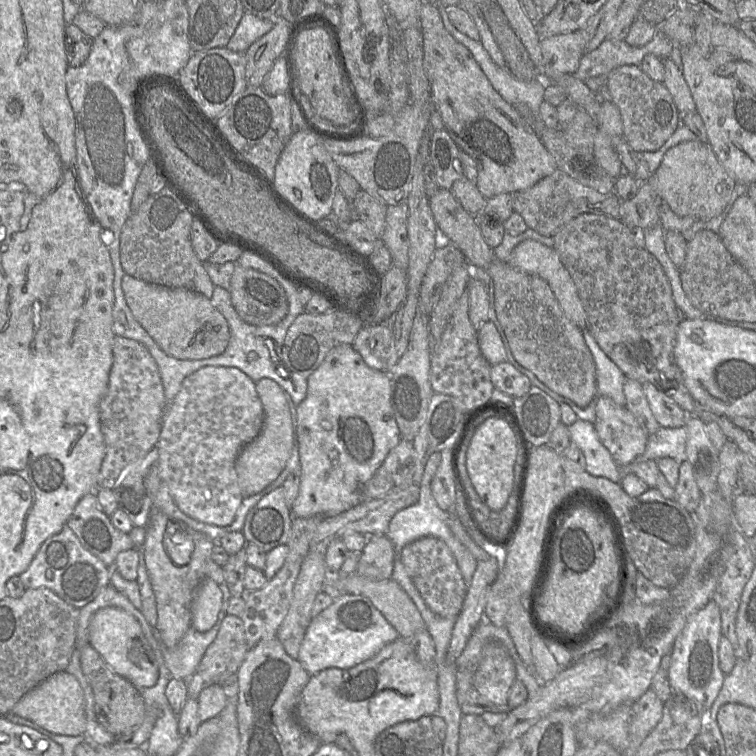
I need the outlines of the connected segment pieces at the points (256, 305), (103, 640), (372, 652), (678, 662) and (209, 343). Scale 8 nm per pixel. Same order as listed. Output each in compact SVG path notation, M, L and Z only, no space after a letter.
M235 263L229 288L232 304L238 315L248 324L255 326L279 323L288 312L288 301L284 289L271 276Z
M117 607L102 608L91 618L89 633L90 644L114 672L138 688L155 685L159 677L159 664L140 623L133 615Z
M342 594L311 619L297 660L311 675L328 668L347 669L372 658L399 637L396 629L367 597Z
M710 600L689 618L670 652L668 680L673 693L685 696L704 710L709 710L713 705L726 676L719 663L721 637L720 609L715 601Z
M126 273L122 278L122 289L134 317L168 355L181 360L199 360L220 355L227 348L230 340L228 322L203 294L151 284Z

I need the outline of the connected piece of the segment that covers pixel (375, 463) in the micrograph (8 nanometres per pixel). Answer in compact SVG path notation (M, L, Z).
M351 344L333 347L307 378L307 393L297 405L300 460L299 492L292 504L294 518L338 515L364 501L364 489L388 453L401 439L391 406L390 375L369 367Z

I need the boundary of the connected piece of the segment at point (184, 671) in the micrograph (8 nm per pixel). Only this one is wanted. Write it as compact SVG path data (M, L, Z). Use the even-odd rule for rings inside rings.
M226 581L220 585L220 588L223 592L223 603L217 622L211 629L200 632L193 626L190 627L179 644L171 650L161 644L161 654L165 665L171 671L172 678L189 680L197 671L207 648L216 638L222 621L228 614L227 608L233 596Z

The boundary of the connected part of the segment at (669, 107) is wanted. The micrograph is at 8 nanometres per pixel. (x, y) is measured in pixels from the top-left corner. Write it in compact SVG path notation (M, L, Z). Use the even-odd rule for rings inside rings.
M624 65L607 74L606 90L619 108L623 122L623 139L636 152L659 149L680 124L679 111L663 82L650 78L640 66Z

